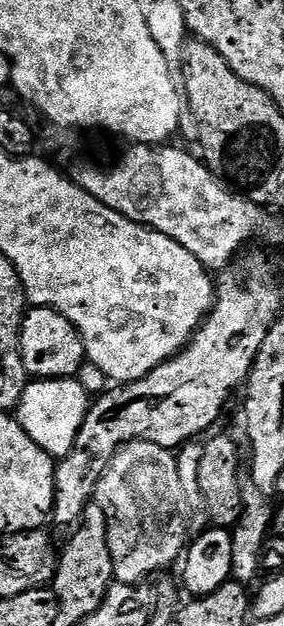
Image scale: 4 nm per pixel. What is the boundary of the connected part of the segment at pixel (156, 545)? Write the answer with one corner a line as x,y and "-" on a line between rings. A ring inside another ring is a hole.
133,440
119,448
98,480
95,502
107,518
116,583
148,581
186,551
191,517
187,490
179,478
176,455
163,446

